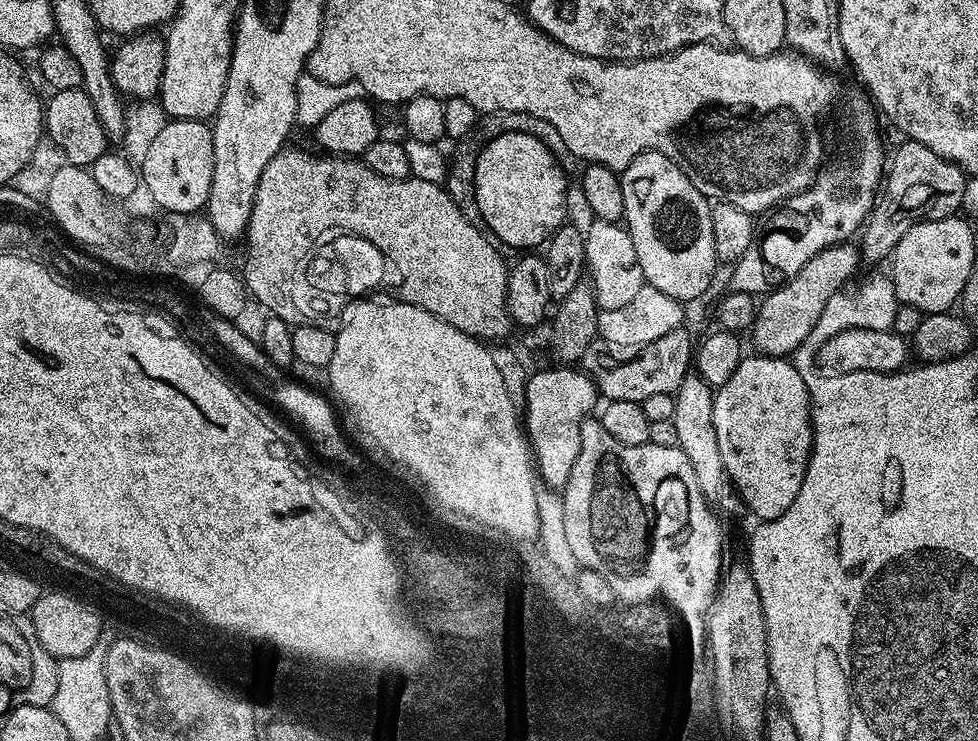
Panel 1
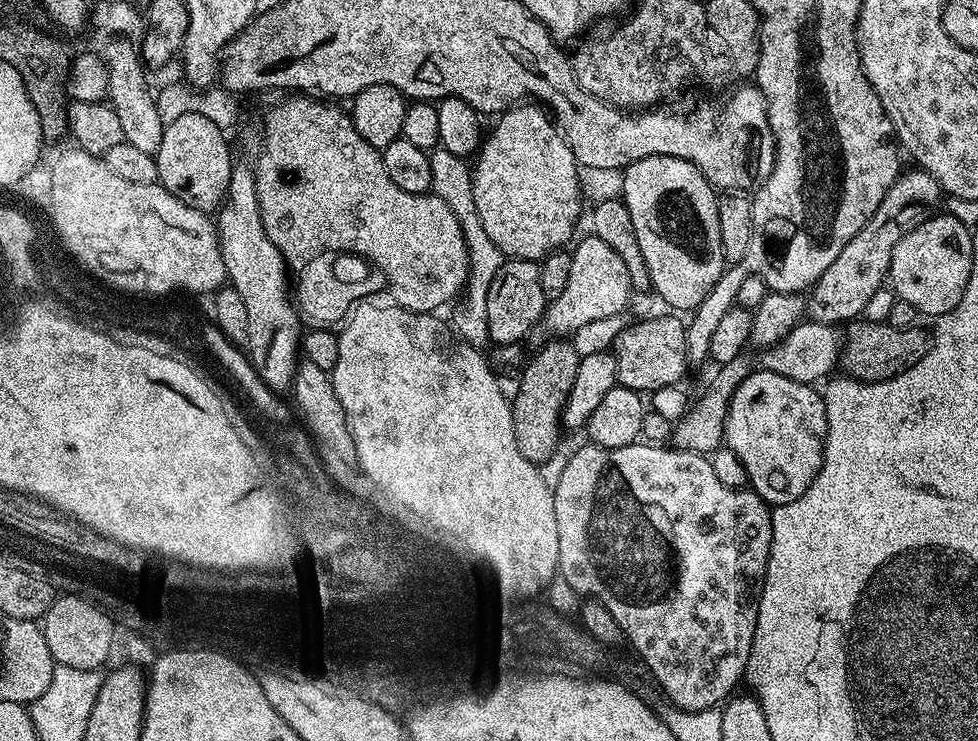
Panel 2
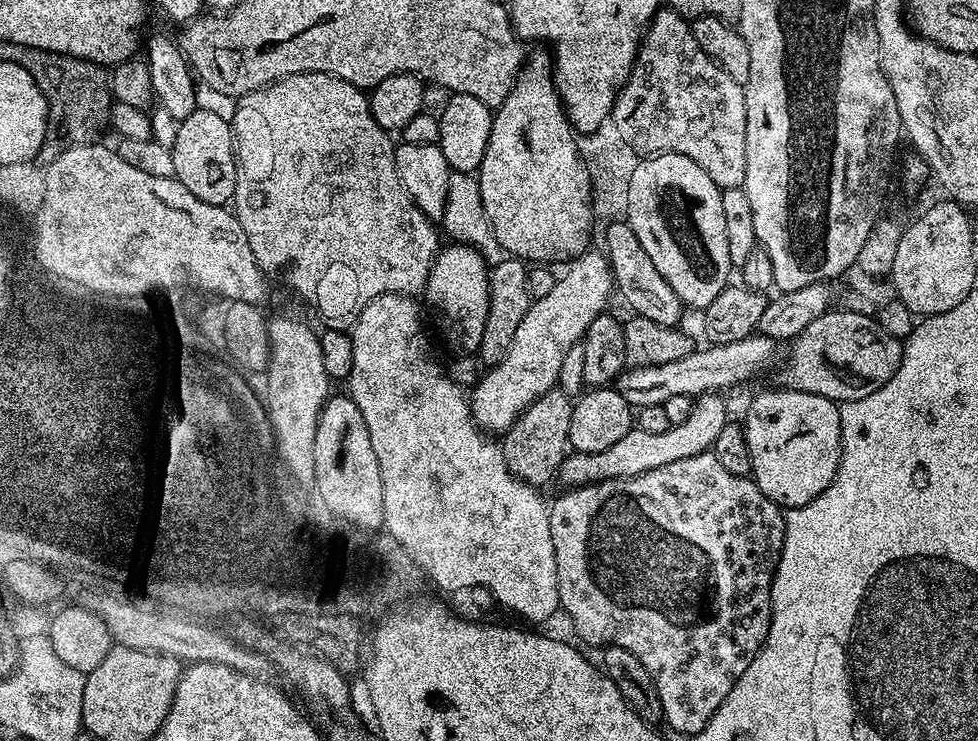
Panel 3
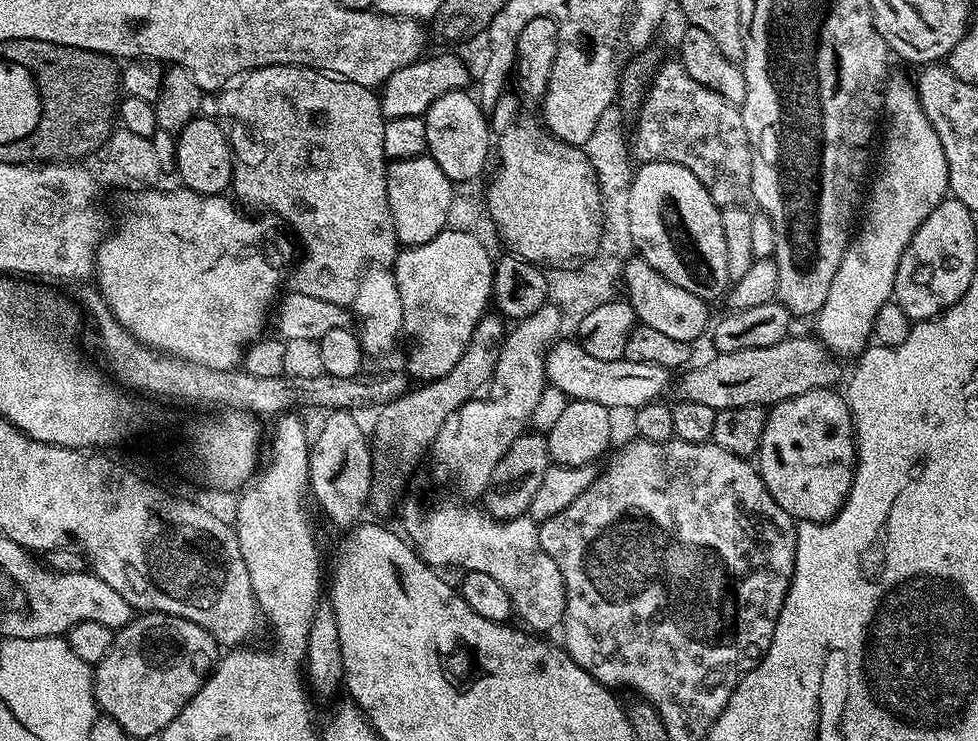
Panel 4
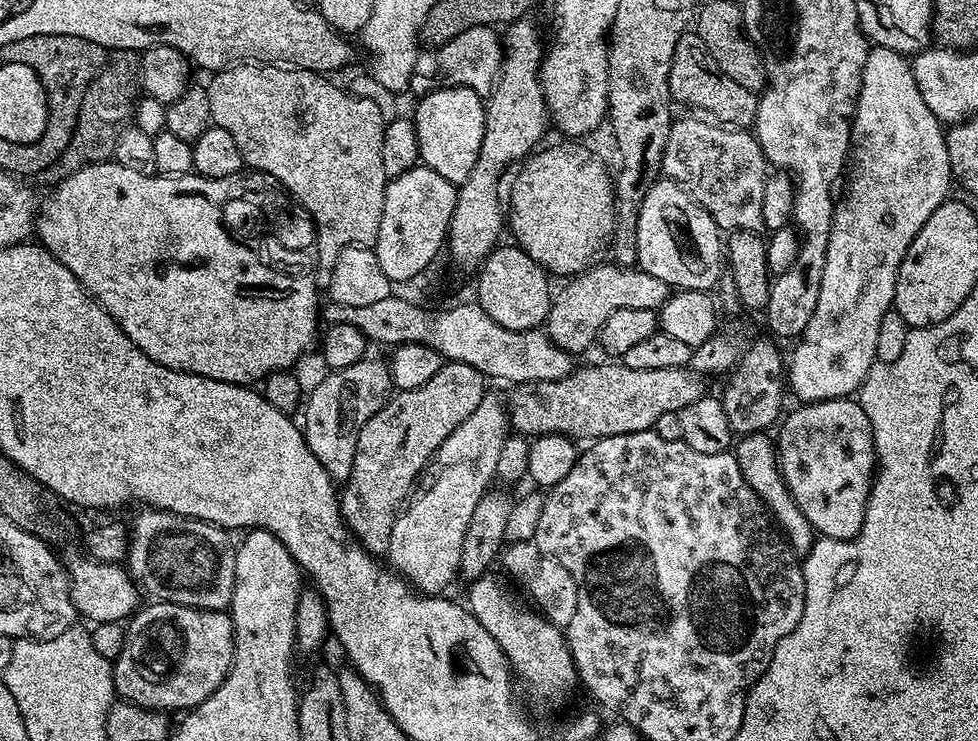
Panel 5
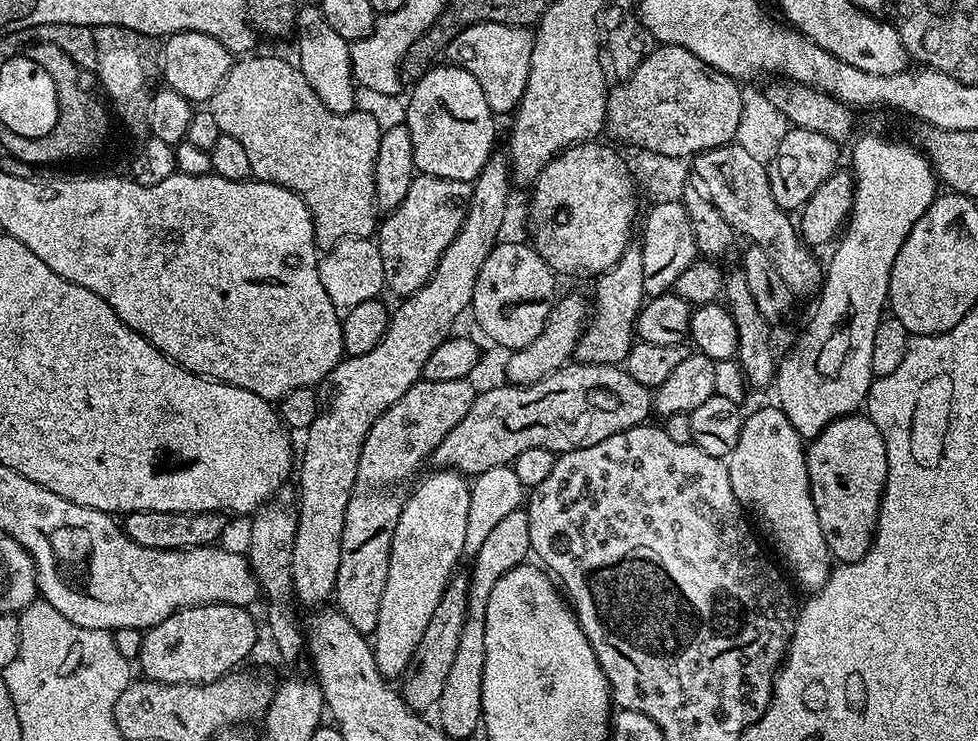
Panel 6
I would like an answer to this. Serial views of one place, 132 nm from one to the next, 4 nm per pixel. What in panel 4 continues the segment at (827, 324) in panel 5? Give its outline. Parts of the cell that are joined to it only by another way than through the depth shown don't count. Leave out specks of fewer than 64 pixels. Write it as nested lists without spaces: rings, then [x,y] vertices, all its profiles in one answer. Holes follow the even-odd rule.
[[[896,74],[889,75],[884,85],[882,116],[885,121],[888,119],[888,129],[885,132],[883,129],[882,132],[885,140],[884,153],[880,156],[880,173],[877,174],[872,189],[871,184],[867,189],[858,231],[849,240],[848,248],[844,251],[844,257],[838,266],[838,274],[834,274],[834,282],[830,282],[830,294],[826,294],[826,302],[814,317],[817,332],[815,335],[820,343],[840,358],[859,357],[860,353],[869,347],[873,339],[874,318],[878,318],[878,310],[882,310],[882,306],[893,299],[892,287],[898,274],[898,262],[910,238],[914,238],[918,226],[922,226],[922,222],[926,222],[926,218],[934,214],[936,207],[949,195],[946,154],[942,150],[942,142],[938,142],[934,126],[930,126],[930,118],[926,118],[922,110],[922,102],[911,79],[907,80],[906,77]]]

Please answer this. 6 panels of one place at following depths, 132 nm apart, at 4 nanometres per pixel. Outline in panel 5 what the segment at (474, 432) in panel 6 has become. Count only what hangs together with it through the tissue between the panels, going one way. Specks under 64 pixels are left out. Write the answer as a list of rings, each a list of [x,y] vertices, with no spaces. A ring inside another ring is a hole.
[[[623,362],[608,363],[612,364],[592,364],[589,368],[577,367],[569,376],[561,380],[543,380],[537,384],[521,384],[513,387],[511,389],[512,397],[509,395],[506,400],[511,427],[515,429],[517,433],[523,434],[528,438],[545,436],[546,434],[562,434],[563,436],[572,437],[572,439],[577,442],[591,442],[594,440],[601,440],[607,436],[630,434],[631,432],[647,432],[655,429],[658,418],[662,418],[662,414],[666,414],[667,412],[679,412],[680,409],[690,406],[694,402],[698,402],[706,395],[706,388],[704,388],[704,384],[706,384],[705,377],[701,376],[699,372],[692,371],[691,367],[671,368],[670,370],[630,370]]]

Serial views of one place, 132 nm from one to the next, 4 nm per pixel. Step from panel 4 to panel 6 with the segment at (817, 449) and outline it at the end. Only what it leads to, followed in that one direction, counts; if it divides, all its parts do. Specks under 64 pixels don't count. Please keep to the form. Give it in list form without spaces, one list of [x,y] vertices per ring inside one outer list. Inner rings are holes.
[[[867,415],[837,416],[807,445],[806,455],[814,510],[818,510],[818,526],[822,526],[822,538],[826,538],[832,559],[840,564],[858,562],[872,548],[880,517],[880,500],[884,497],[884,487],[888,485],[886,442],[878,426],[874,426]]]

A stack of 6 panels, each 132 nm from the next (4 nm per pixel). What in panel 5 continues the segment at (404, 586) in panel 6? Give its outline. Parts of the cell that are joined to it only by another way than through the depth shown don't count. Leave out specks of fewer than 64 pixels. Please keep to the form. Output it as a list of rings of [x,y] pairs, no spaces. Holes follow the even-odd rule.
[[[492,390],[485,391],[478,410],[456,427],[432,457],[423,481],[424,493],[397,516],[386,556],[395,571],[417,592],[434,596],[443,593],[452,579],[457,579],[467,526],[475,506],[489,491],[491,480],[497,479],[498,458],[502,458],[502,448],[509,435],[510,417],[505,397]]]

